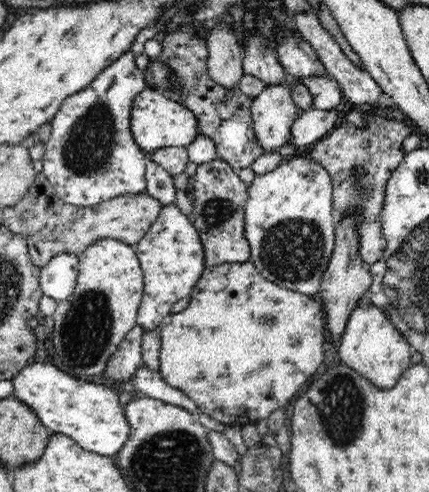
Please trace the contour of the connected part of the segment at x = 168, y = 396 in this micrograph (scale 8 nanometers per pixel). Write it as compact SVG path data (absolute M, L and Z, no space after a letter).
M144 362L136 369L136 373L131 375L131 380L135 391L140 396L160 399L166 403L186 408L186 410L190 410L196 415L200 412L196 403L183 391L168 385L159 371L147 367Z

